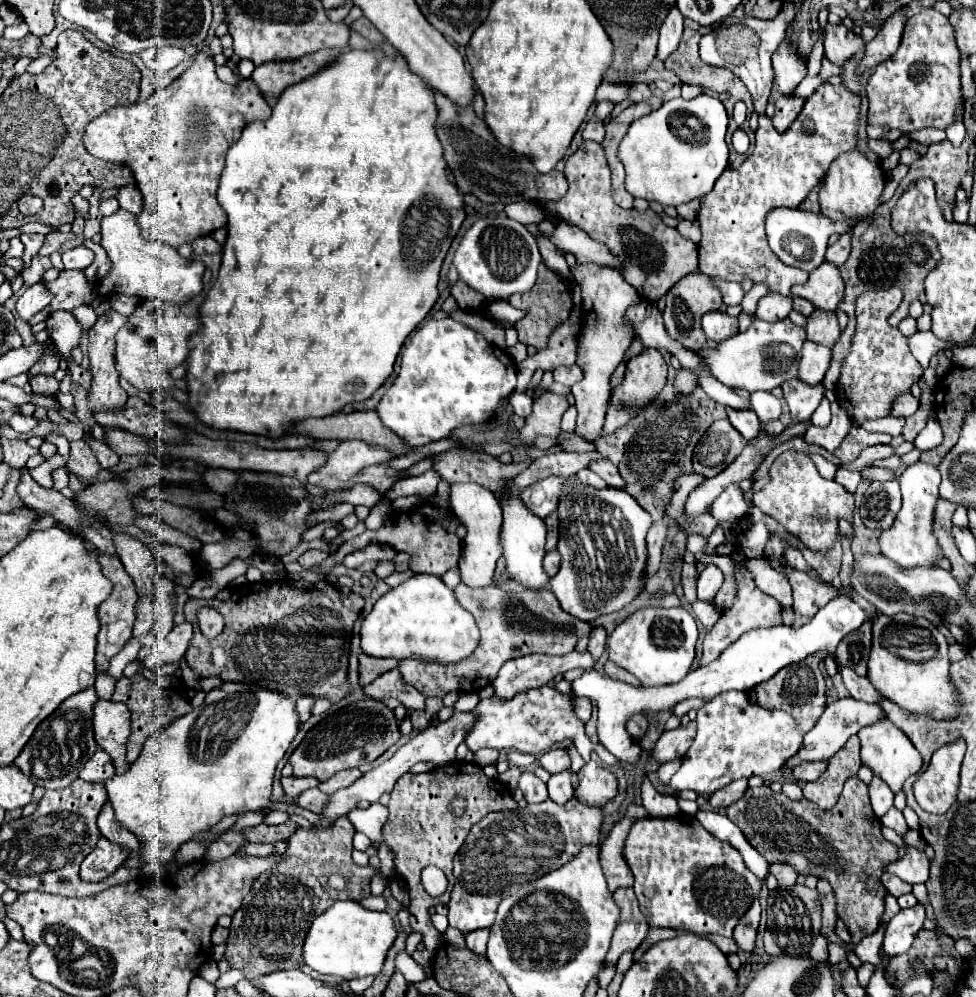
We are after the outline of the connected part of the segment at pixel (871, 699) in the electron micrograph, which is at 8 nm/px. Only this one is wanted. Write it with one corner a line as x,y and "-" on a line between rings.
838,667
838,673
842,675
844,679
844,685
846,689
850,691
850,695
858,701
868,701
868,703
876,703
878,699
882,699
882,695
878,691
874,691
872,683
866,679
866,677
860,677
856,675
852,669
848,667

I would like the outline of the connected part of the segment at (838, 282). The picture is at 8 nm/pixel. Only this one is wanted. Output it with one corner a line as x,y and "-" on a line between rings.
824,261
818,269
810,273
808,283
794,285
792,295
804,297
814,303
814,307
834,311
844,293
844,279
840,279
840,267

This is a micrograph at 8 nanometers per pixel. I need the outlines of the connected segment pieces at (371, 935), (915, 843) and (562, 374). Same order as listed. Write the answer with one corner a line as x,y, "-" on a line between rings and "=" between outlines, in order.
336,901
312,921
304,939
302,959
320,975
332,975
346,981
364,975
378,975
396,935
398,931
388,913
368,911
356,901
=
909,829
908,833
904,835
903,840
908,846
915,847
922,851
925,849
926,841
924,841
920,831
=
570,365
570,367
556,367
554,369
554,381
562,383
566,387
572,387
574,383
578,383
582,379
582,371
578,365

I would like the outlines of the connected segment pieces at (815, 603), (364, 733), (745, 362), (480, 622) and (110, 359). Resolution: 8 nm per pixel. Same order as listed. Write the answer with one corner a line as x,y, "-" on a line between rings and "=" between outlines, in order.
792,571
788,581
794,597
792,609
800,617
814,617
820,607
824,607
838,595
838,589
824,581
812,579
808,573
802,571
=
364,699
328,715
314,729
310,729
298,749
290,755
290,765
294,767
296,777
316,777
318,781
326,781
336,771
360,767
366,755
368,763
372,763
398,739
400,731
392,709
388,709
382,701
=
752,319
752,325
726,341
722,341
716,349
702,349
698,351
712,375
722,381
728,387
742,387
748,391
770,391
774,389
774,383
784,383
786,379
792,379
796,373
796,359
802,355
802,345
806,341
804,327
794,325
790,319
782,321
762,321
=
504,581
502,585
490,585
482,589
470,589
468,585
458,585
454,589
460,605
472,611
476,625
480,629
480,643
476,651
460,663
436,663
420,659
404,659
398,669
406,683
414,685
426,697
444,697
450,691
476,691
490,685
498,669
516,657
530,653
544,655
566,655
574,651
576,643
592,629
589,622
574,619
568,615
560,603
554,599
550,589
544,591
526,591
518,583
=
110,309
104,315
100,315
96,325
88,331
88,339
90,339
90,351
88,351
88,355
90,355
90,371
94,375
92,389
88,393
88,407
90,407
92,413
102,411
102,409
120,409
120,407
124,407
124,403
128,399
126,391
118,383
120,375
116,371
116,359
114,359
116,357
114,355
114,351
116,351
116,331
120,331
120,327
124,327
124,323
128,323
128,317
114,311
114,309

